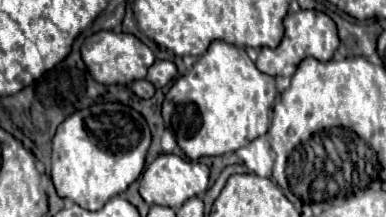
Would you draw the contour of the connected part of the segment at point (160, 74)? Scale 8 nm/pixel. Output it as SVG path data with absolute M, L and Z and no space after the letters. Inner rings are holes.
M156 60L156 62L148 68L146 80L150 80L156 88L162 88L162 86L170 84L174 76L176 76L176 66L174 66L174 62L170 62L170 60Z

